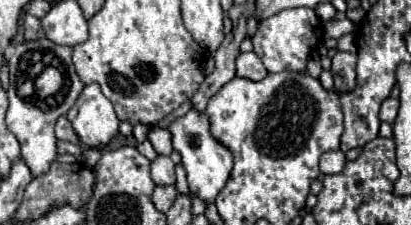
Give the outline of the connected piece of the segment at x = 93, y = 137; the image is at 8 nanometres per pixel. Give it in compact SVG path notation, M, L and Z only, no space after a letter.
M97 83L85 85L79 99L69 109L67 119L85 147L107 145L109 139L119 131L119 119L113 111L113 105L101 93Z

